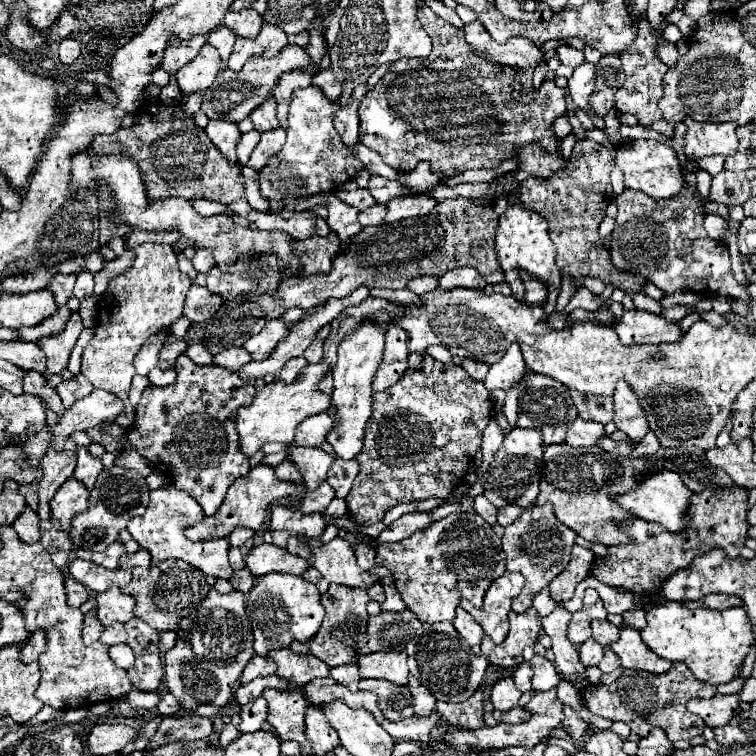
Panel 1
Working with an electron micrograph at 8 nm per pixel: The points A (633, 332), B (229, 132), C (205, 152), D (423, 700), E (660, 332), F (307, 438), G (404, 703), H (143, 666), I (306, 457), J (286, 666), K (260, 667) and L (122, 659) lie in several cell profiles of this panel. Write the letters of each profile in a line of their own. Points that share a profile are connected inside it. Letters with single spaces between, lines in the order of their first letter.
A E
B
C
D
F
G
H
I
J
K
L

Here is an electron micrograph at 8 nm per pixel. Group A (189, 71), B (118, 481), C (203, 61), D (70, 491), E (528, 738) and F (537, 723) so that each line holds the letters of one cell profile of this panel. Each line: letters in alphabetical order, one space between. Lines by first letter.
A C
B
D
E F

